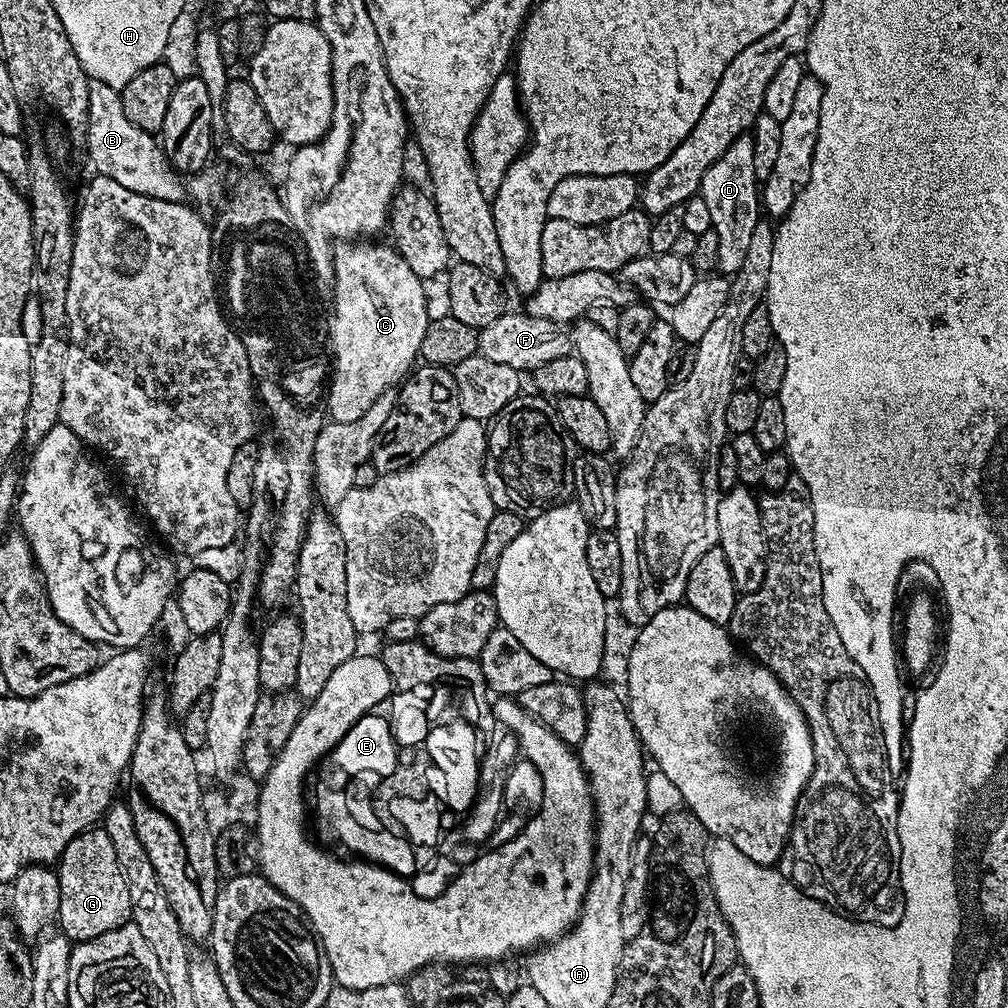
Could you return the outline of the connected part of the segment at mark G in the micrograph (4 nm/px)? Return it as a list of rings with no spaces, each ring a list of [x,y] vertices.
[[[93,826],[88,829],[87,832],[79,832],[74,839],[66,846],[66,850],[58,861],[58,875],[60,879],[61,886],[61,906],[60,913],[58,917],[58,928],[61,933],[64,933],[72,942],[79,942],[82,940],[93,940],[98,938],[102,934],[106,934],[110,930],[115,928],[121,928],[123,924],[129,923],[132,907],[130,906],[130,890],[128,889],[128,883],[126,878],[122,874],[120,869],[120,863],[118,862],[118,854],[114,850],[114,845],[110,843],[110,834],[106,834],[103,830],[103,827]]]

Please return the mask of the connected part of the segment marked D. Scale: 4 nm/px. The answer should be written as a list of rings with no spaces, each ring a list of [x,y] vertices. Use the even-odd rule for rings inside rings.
[[[745,134],[732,143],[702,174],[700,179],[700,197],[710,210],[711,228],[718,234],[717,269],[724,274],[734,274],[746,258],[750,246],[750,237],[754,235],[754,226],[762,220],[762,192],[754,174],[754,150],[751,135]]]

